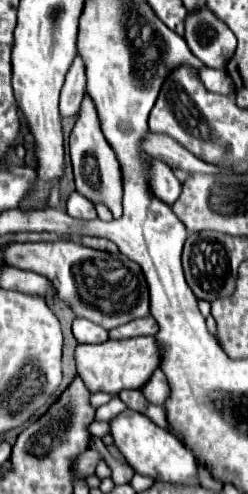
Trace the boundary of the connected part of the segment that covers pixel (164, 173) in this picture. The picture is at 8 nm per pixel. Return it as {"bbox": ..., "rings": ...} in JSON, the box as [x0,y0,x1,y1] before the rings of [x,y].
{"bbox":[150,159,182,205],"rings":[[[154,159],[152,169],[150,169],[150,189],[164,203],[172,205],[182,193],[182,183],[176,179],[174,171],[168,165]]]}

